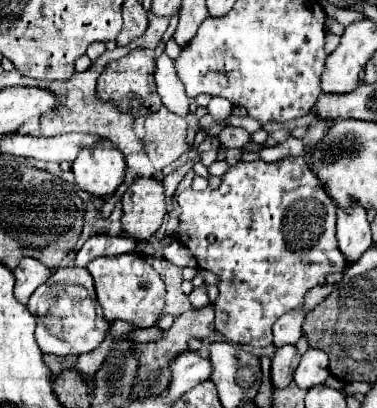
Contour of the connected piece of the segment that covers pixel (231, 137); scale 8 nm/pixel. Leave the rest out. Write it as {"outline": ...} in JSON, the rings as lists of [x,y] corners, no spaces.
{"outline":[[[226,126],[220,132],[220,144],[226,148],[236,148],[236,150],[244,150],[244,146],[252,144],[250,134],[244,128],[234,128],[234,126]]]}

